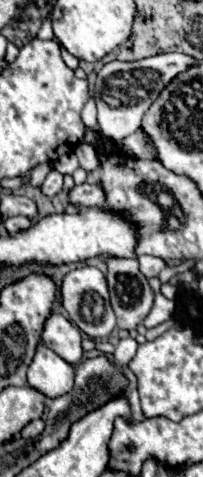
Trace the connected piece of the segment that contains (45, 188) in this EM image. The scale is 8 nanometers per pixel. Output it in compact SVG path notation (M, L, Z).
M52 170L52 172L46 176L44 184L42 184L42 192L44 192L46 196L54 196L54 194L58 194L60 190L62 190L62 174L60 174L58 170Z

